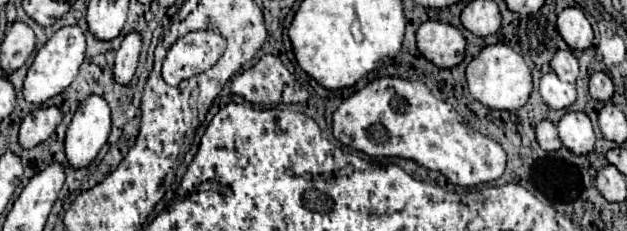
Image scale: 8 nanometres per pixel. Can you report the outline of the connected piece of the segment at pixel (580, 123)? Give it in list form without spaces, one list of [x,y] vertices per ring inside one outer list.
[[[566,112],[556,124],[562,146],[574,154],[588,154],[594,148],[594,128],[584,112]]]

